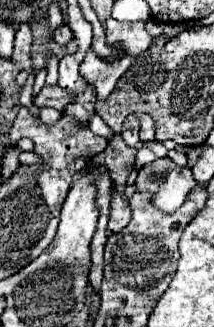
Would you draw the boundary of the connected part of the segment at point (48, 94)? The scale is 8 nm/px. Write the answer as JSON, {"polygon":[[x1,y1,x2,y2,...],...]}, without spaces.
{"polygon":[[43,86,43,90,33,98,33,104,43,108,43,106,51,106,57,110,63,110,63,106,69,102,69,92,65,92,59,86]]}

